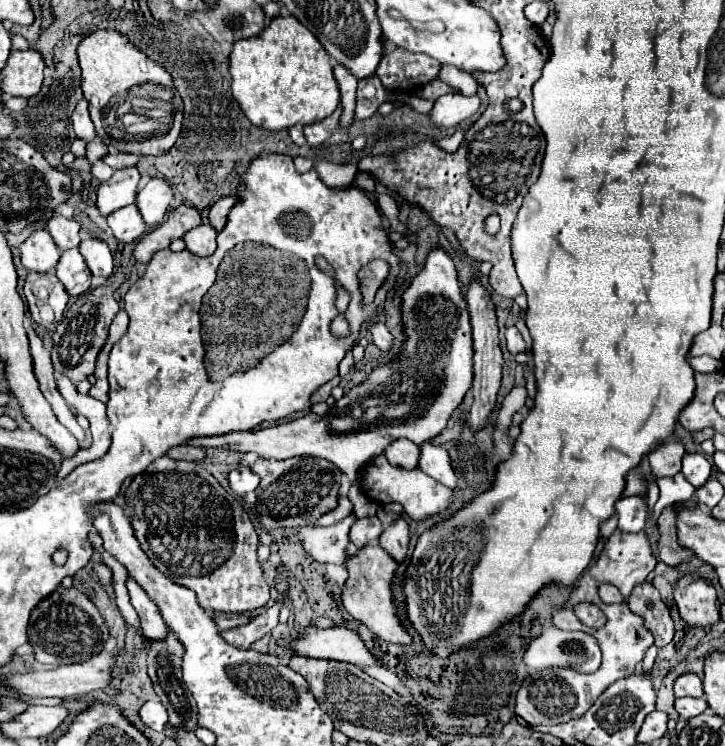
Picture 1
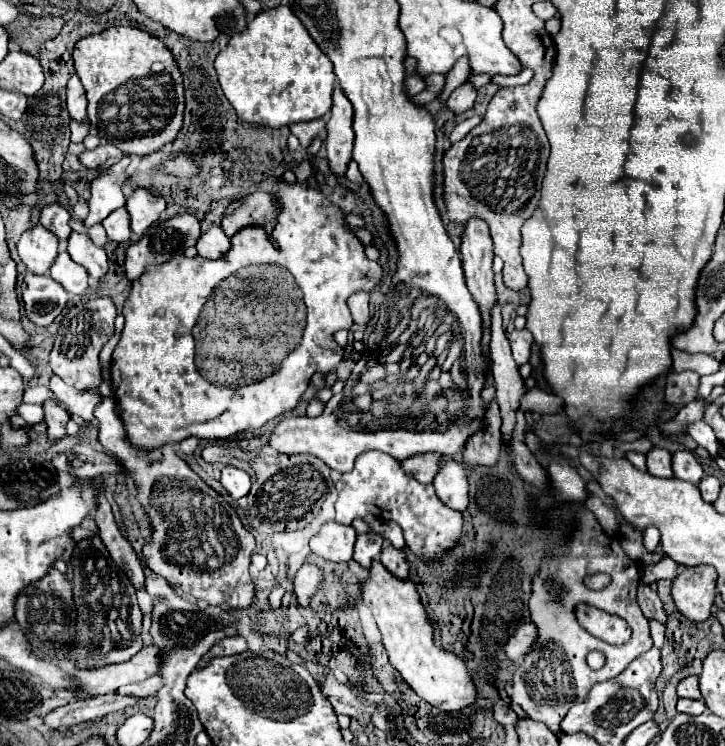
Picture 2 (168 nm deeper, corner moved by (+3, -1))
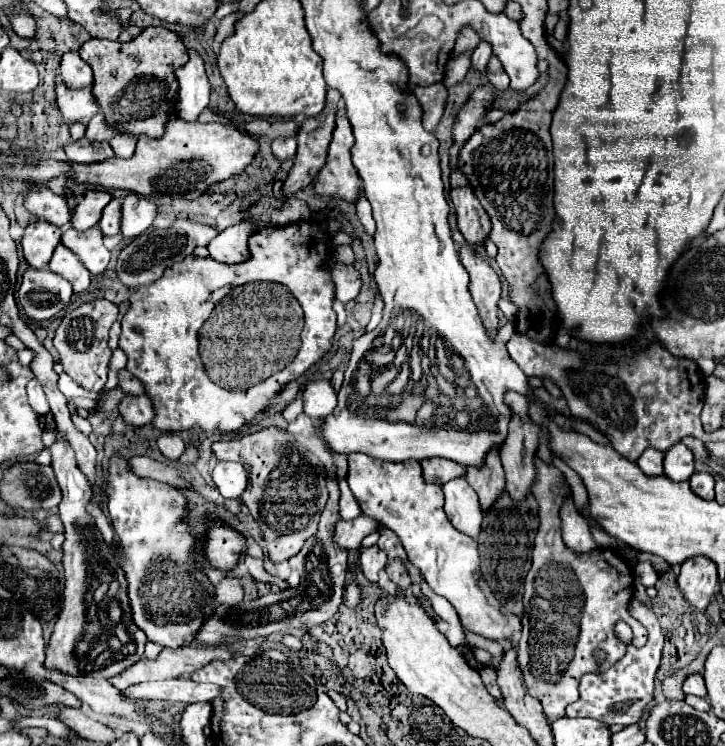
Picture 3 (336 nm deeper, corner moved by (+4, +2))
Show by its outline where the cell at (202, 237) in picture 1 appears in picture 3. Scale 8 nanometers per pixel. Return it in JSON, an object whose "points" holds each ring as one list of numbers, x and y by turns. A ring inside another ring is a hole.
{"points":[[238,223,232,227,226,227,224,231,220,231,210,243,208,243,208,251,210,257,220,261,220,263,240,263,248,259,248,237,254,233,256,229,250,223]]}

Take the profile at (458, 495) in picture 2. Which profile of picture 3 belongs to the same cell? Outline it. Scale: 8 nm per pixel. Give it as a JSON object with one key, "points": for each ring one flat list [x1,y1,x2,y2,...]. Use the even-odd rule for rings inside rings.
{"points":[[462,477,462,479,452,479,450,483,444,483,442,491,446,497,444,511,452,521,452,525,458,531,476,539,482,525,482,509,480,509,478,497,474,495,474,489]]}

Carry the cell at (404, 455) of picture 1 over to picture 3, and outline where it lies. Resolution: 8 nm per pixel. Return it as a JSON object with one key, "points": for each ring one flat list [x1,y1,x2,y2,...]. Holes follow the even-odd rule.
{"points":[[430,457,420,461,422,463,422,475,428,483,436,483,436,485,444,485,454,477,464,475,464,467,460,463,452,463,450,459,438,459,438,457]]}

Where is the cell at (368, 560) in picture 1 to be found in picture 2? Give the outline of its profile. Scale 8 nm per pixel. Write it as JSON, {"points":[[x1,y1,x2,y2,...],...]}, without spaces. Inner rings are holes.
{"points":[[381,562,371,566,371,578,363,586,363,602,371,608,383,636,391,666,403,676,413,692,443,712,461,712,475,704,477,688,465,668,463,658,437,646,433,636,433,620,421,604,419,592,411,580,395,578]]}

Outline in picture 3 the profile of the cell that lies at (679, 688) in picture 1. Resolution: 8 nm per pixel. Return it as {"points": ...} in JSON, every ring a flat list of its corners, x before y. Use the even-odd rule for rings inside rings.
{"points":[[696,673,696,675,686,677,686,681,684,681,684,693,696,695,696,697,706,697,706,685,704,685,702,675]]}

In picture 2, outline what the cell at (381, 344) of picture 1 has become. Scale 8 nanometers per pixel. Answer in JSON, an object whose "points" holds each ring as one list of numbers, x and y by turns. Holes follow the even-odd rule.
{"points":[[353,292,346,301,347,306,349,306,349,310,351,310,351,314,353,314,353,320,357,322,357,324,367,324,369,322,369,308,367,308,367,304,369,304,369,294,367,292]]}

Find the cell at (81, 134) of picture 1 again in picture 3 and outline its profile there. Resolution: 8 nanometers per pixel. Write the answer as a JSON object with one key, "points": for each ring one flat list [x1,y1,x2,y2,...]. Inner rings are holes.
{"points":[[66,53,60,63,60,75,68,89,84,89,92,83,92,69,78,53]]}

